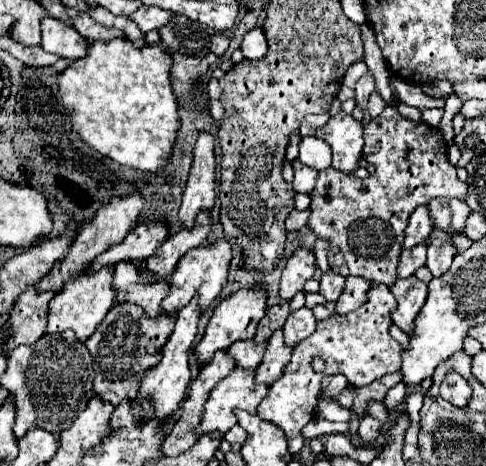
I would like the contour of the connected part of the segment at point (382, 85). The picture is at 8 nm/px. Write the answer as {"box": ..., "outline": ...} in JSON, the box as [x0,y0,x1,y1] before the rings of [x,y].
{"box":[361,22,399,106],"outline":[[[367,22],[361,24],[361,32],[363,32],[363,42],[365,42],[365,64],[369,66],[369,72],[375,78],[375,90],[381,94],[381,98],[389,104],[389,106],[399,106],[391,86],[389,86],[389,66],[381,54],[381,50],[377,48],[377,42],[373,38],[373,30],[367,26]]]}

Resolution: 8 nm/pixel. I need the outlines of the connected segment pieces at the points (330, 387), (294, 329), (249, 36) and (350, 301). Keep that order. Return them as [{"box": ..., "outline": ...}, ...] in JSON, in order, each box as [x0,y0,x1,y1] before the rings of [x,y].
[{"box":[323,374,348,398],"outline":[[[342,374],[325,377],[323,380],[323,392],[329,398],[337,398],[337,394],[348,385],[348,381]]]},{"box":[283,306,315,346],"outline":[[[303,306],[295,312],[291,312],[283,326],[283,332],[285,332],[285,342],[289,346],[295,346],[297,342],[301,342],[309,334],[313,334],[315,332],[315,316],[313,316],[311,308]]]},{"box":[241,28,267,60],"outline":[[[253,28],[253,30],[249,30],[243,36],[241,52],[243,52],[243,56],[247,60],[259,60],[259,58],[265,56],[265,52],[267,52],[267,40],[265,40],[261,28]]]},{"box":[335,278,371,314],"outline":[[[347,278],[345,290],[341,292],[335,312],[337,314],[349,314],[351,310],[357,310],[357,306],[361,306],[367,300],[367,290],[369,290],[371,282],[363,280],[363,278]]]}]

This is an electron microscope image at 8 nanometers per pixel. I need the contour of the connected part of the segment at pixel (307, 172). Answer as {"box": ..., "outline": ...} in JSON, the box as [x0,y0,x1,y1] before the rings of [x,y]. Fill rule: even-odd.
{"box":[293,160,317,194],"outline":[[[293,160],[293,170],[295,170],[295,178],[293,178],[293,188],[295,192],[303,192],[309,194],[315,188],[317,182],[317,170],[301,164],[301,160]]]}

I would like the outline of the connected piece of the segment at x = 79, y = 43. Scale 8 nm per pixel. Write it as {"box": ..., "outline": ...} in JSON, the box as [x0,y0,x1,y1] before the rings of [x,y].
{"box":[41,16,87,60],"outline":[[[45,16],[41,22],[41,32],[43,32],[41,48],[45,52],[57,54],[67,60],[83,58],[87,52],[87,40],[67,22]]]}

